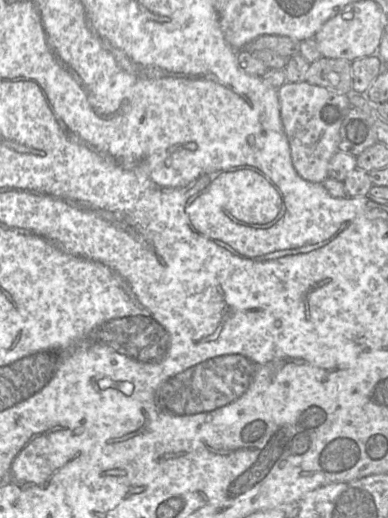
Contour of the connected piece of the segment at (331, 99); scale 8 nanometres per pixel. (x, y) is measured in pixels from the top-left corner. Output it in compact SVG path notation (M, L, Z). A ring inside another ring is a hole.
M287 81L277 91L294 169L304 180L322 183L329 176L331 158L339 150L341 124L351 108L349 97L307 81Z

